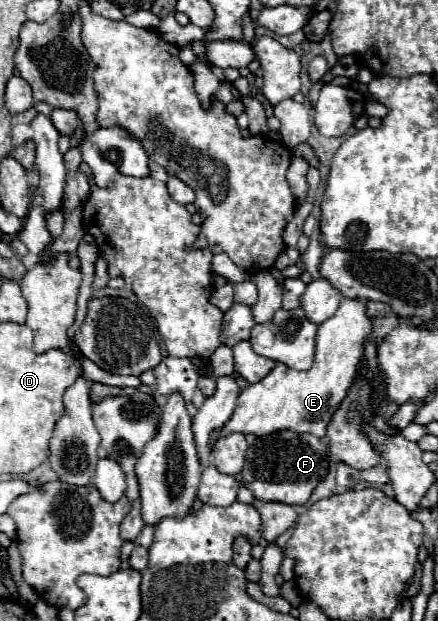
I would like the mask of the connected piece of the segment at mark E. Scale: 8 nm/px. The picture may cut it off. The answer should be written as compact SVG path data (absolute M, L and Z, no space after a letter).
M344 298L336 314L318 326L316 336L318 346L312 368L306 372L288 372L288 366L276 364L260 382L246 386L236 400L232 418L224 424L224 428L212 434L210 446L224 434L232 432L266 436L276 430L294 430L310 432L318 438L326 436L326 426L338 404L344 400L346 390L352 386L356 370L362 364L364 344L370 340L370 318L366 316L366 304L362 300Z

